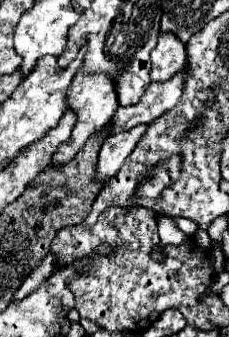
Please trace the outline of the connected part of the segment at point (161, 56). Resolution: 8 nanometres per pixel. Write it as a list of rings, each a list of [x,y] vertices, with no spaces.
[[[162,34],[158,36],[158,44],[152,50],[152,82],[162,82],[172,78],[176,72],[186,68],[186,44],[180,38],[174,38],[174,34]]]

